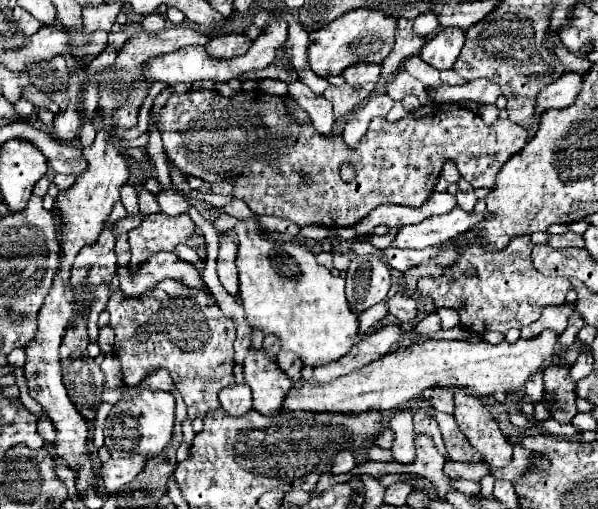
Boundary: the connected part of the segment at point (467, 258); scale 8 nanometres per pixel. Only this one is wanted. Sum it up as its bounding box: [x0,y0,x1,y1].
[418,236,570,334]

